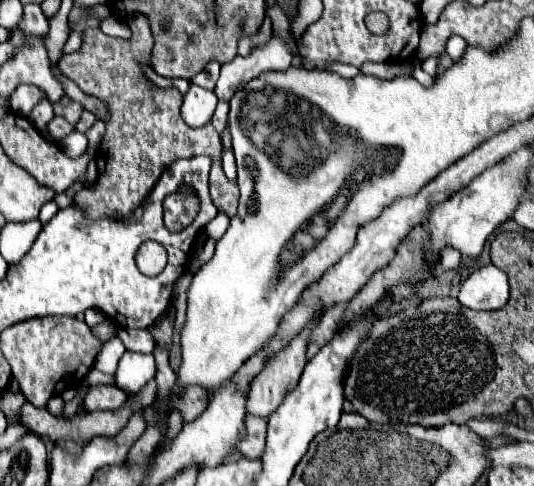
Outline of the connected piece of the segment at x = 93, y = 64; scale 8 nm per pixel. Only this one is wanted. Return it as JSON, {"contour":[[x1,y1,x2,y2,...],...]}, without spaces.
{"contour":[[135,16,129,22,133,38,121,40,105,36,99,28,87,28,83,32,83,46,75,54,67,54,59,60,61,72,73,80,87,96,99,98,107,108,105,138,95,154,97,180,93,188,79,190,75,204,81,206,93,220,99,216,127,216,131,214,155,186,161,172,179,158,193,158,199,154,211,156,213,166,209,172,209,188,213,204,219,212,235,216,239,204,239,188,227,180,221,166,221,140,211,122,201,128,191,128,181,118,183,96,177,88,159,88,139,76,139,62,149,66,149,44,153,36,149,32,147,18]]}

